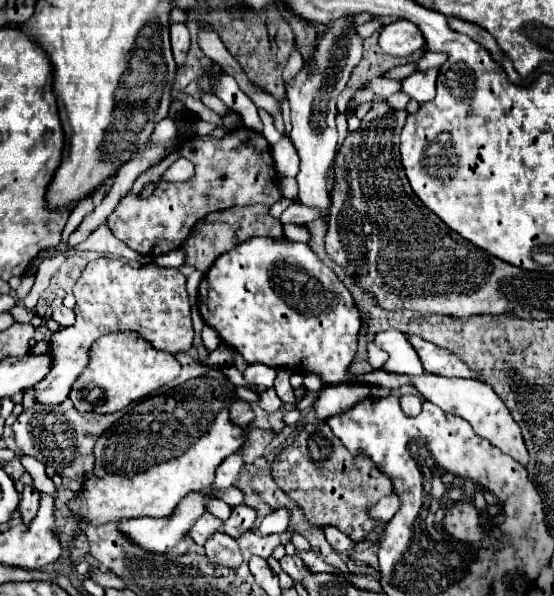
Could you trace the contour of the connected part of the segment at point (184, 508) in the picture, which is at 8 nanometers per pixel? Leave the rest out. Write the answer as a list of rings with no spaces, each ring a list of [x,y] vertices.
[[[191,493],[191,497],[187,495],[175,507],[175,513],[171,513],[171,517],[127,519],[119,523],[119,531],[127,535],[127,539],[135,541],[135,545],[141,545],[141,549],[165,555],[181,541],[181,537],[191,529],[201,513],[205,513],[205,499],[211,497],[213,495]]]

